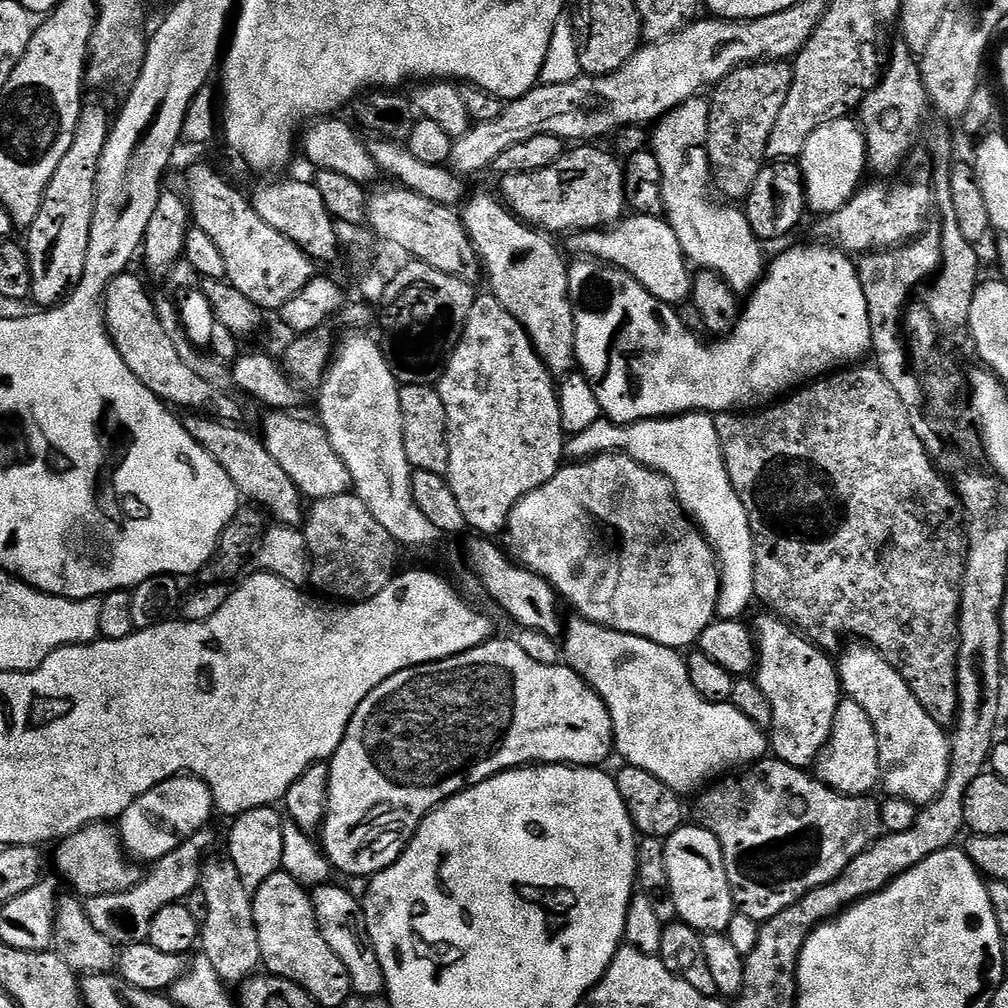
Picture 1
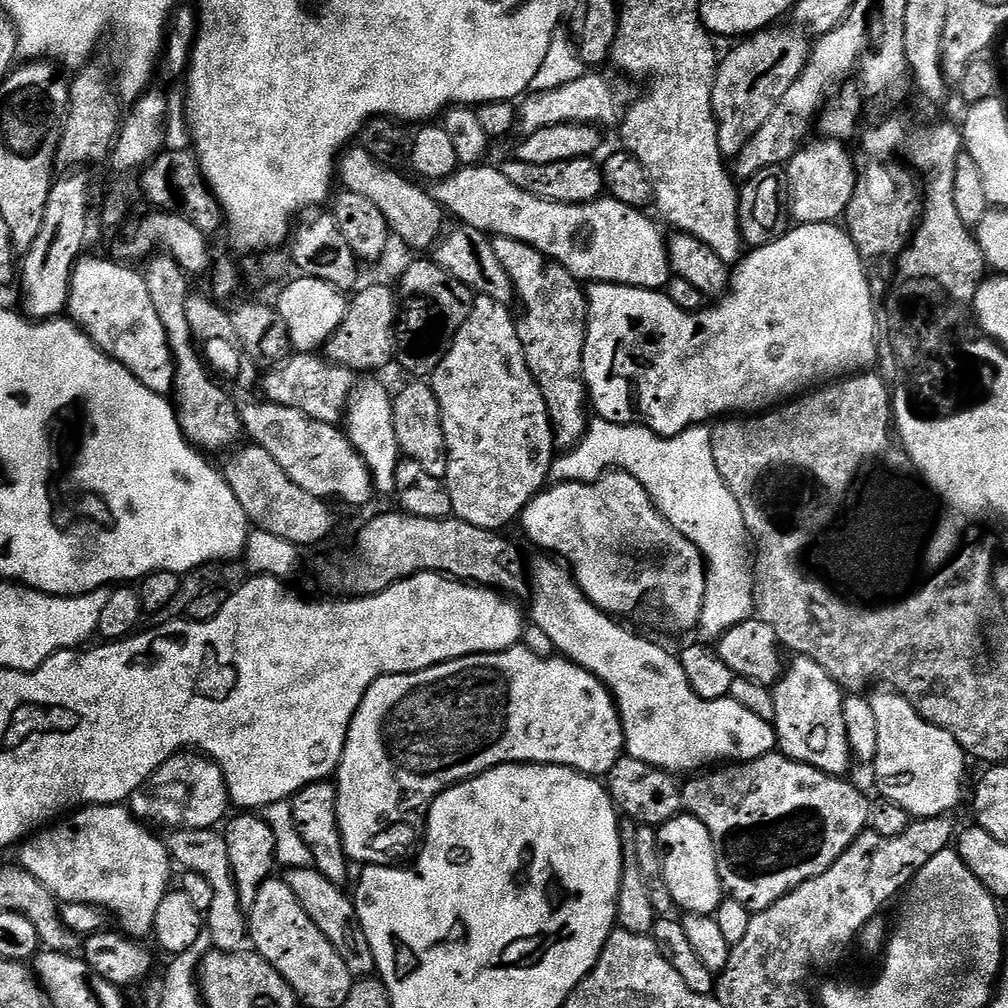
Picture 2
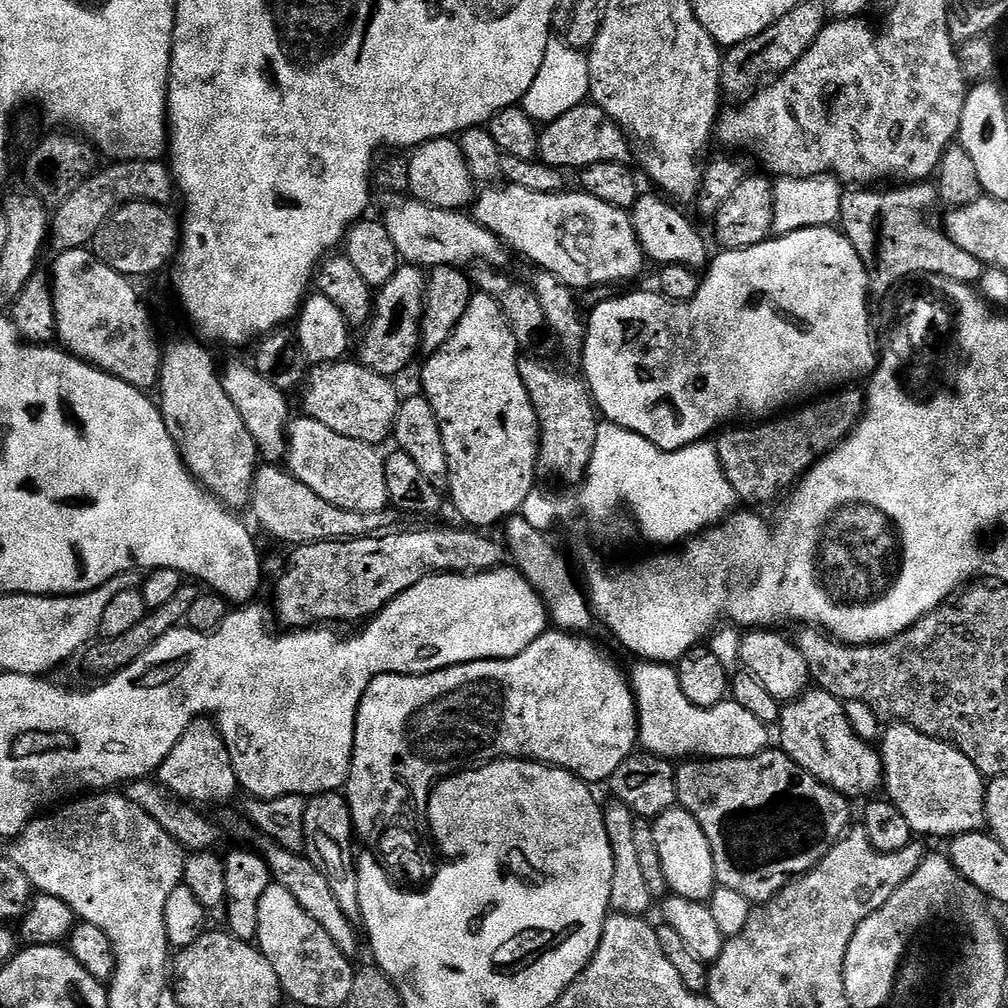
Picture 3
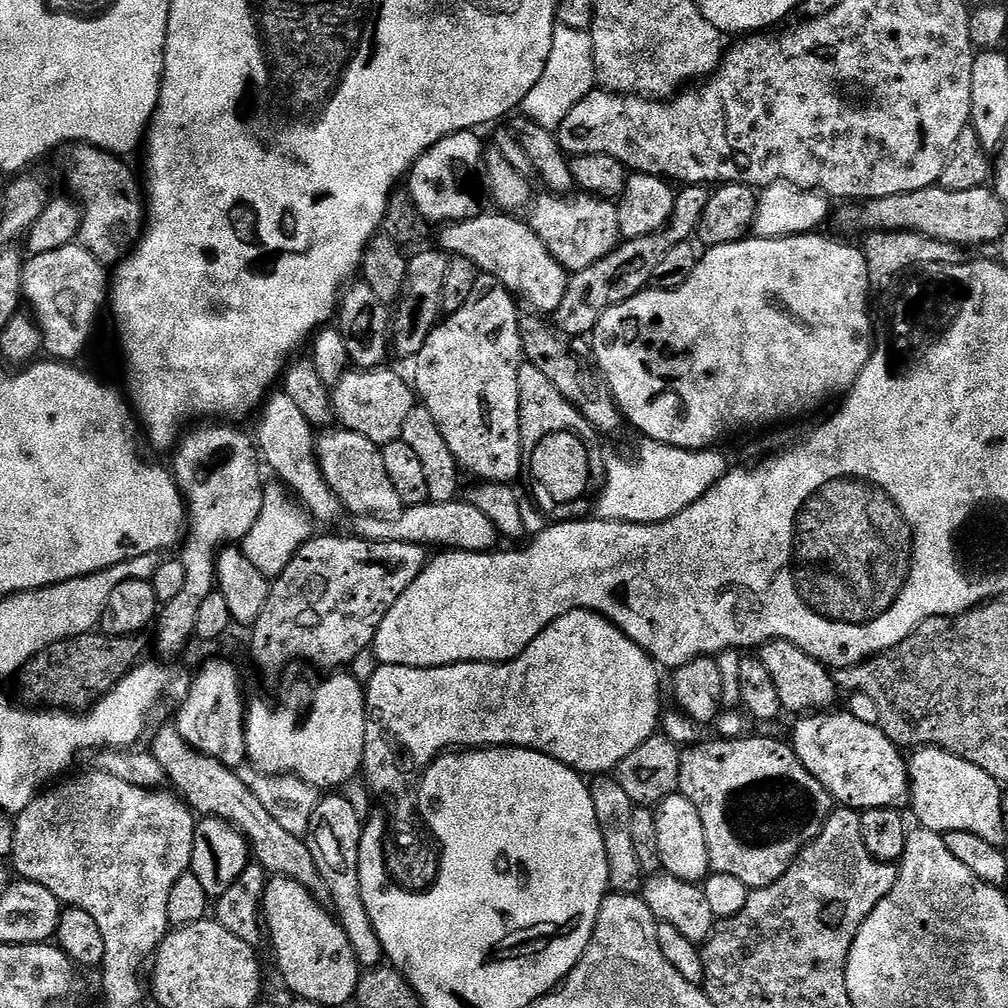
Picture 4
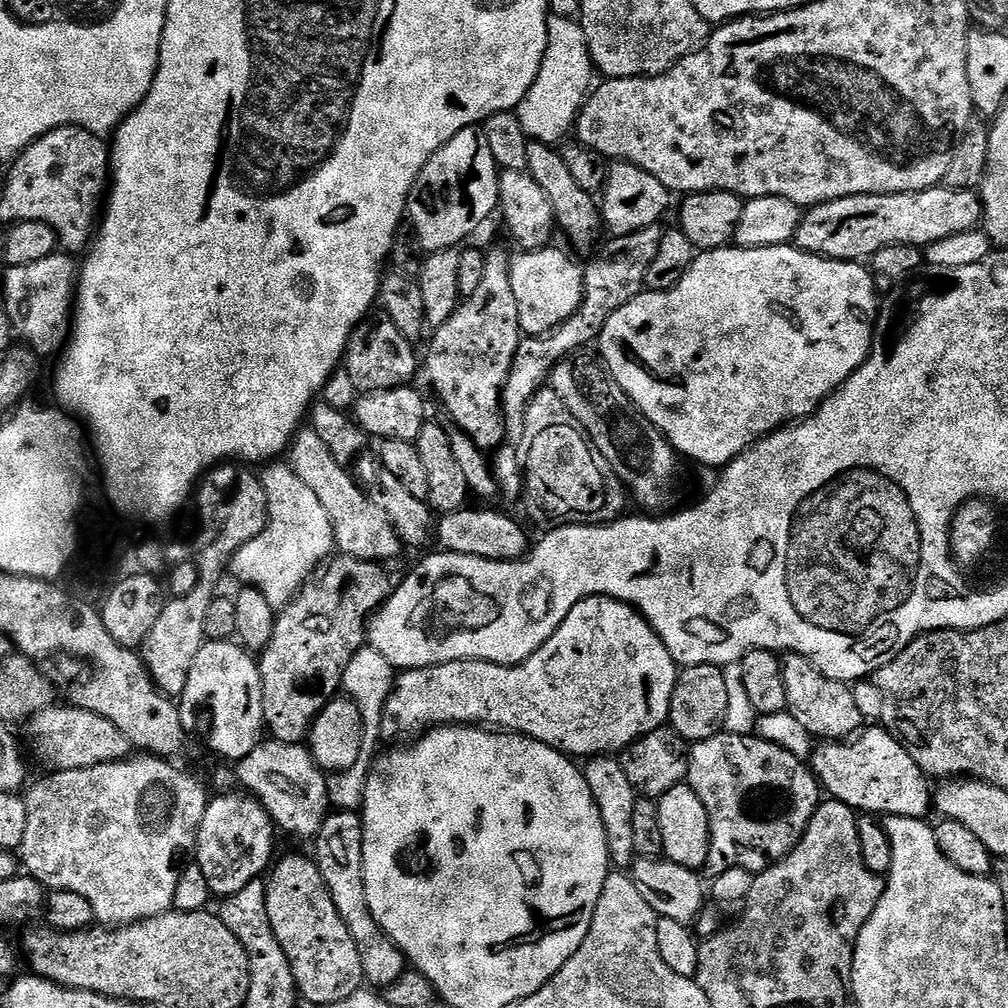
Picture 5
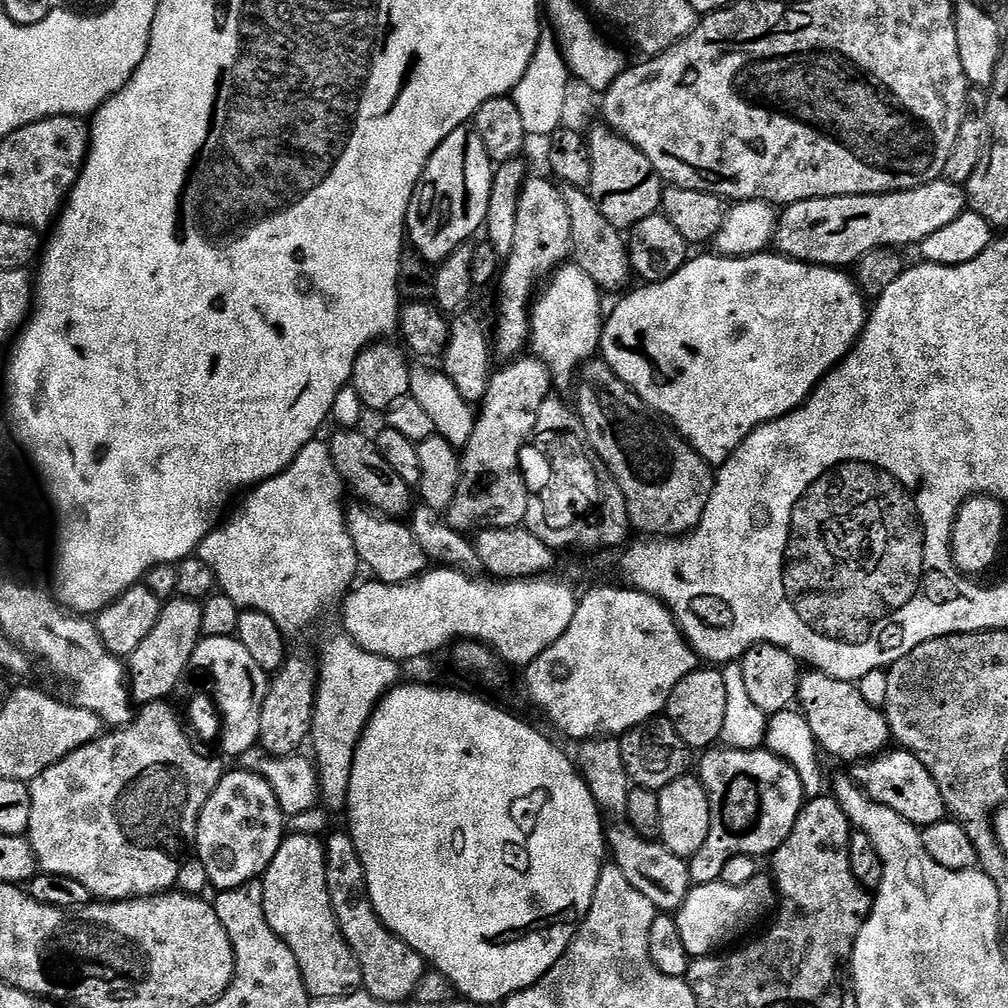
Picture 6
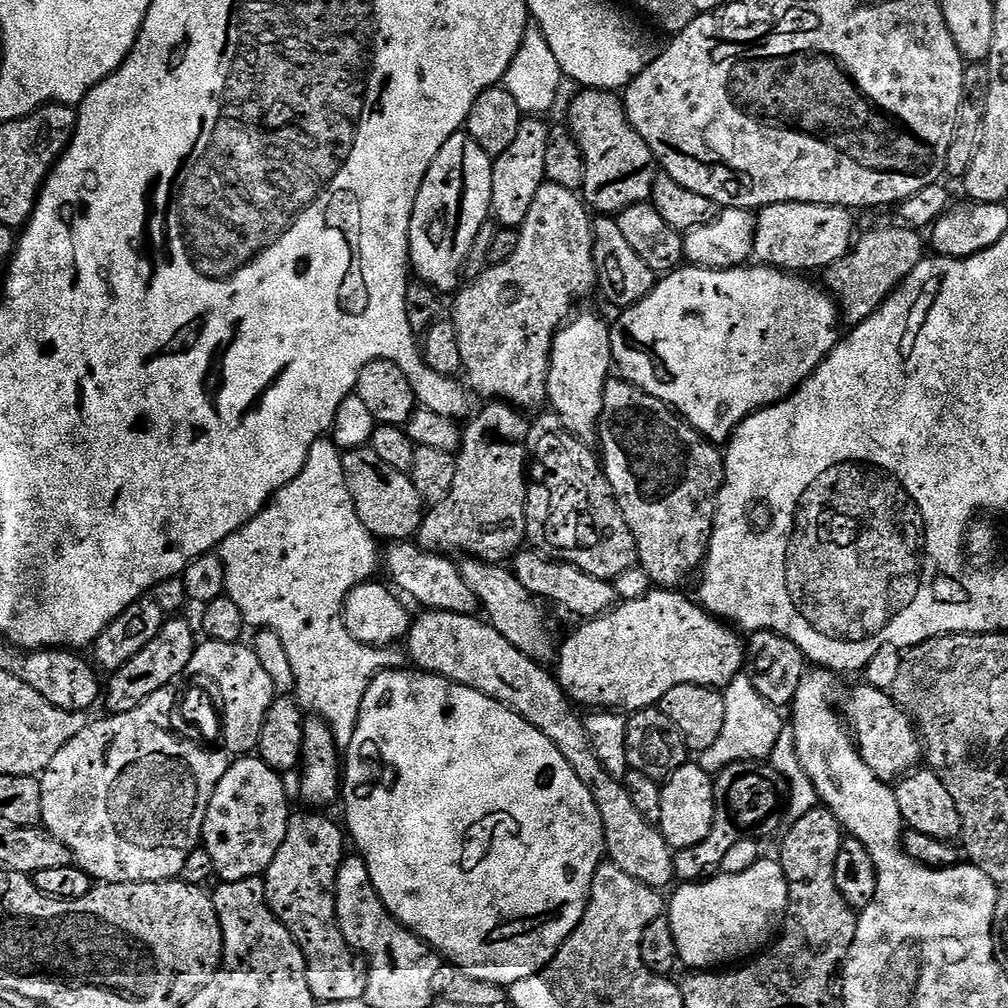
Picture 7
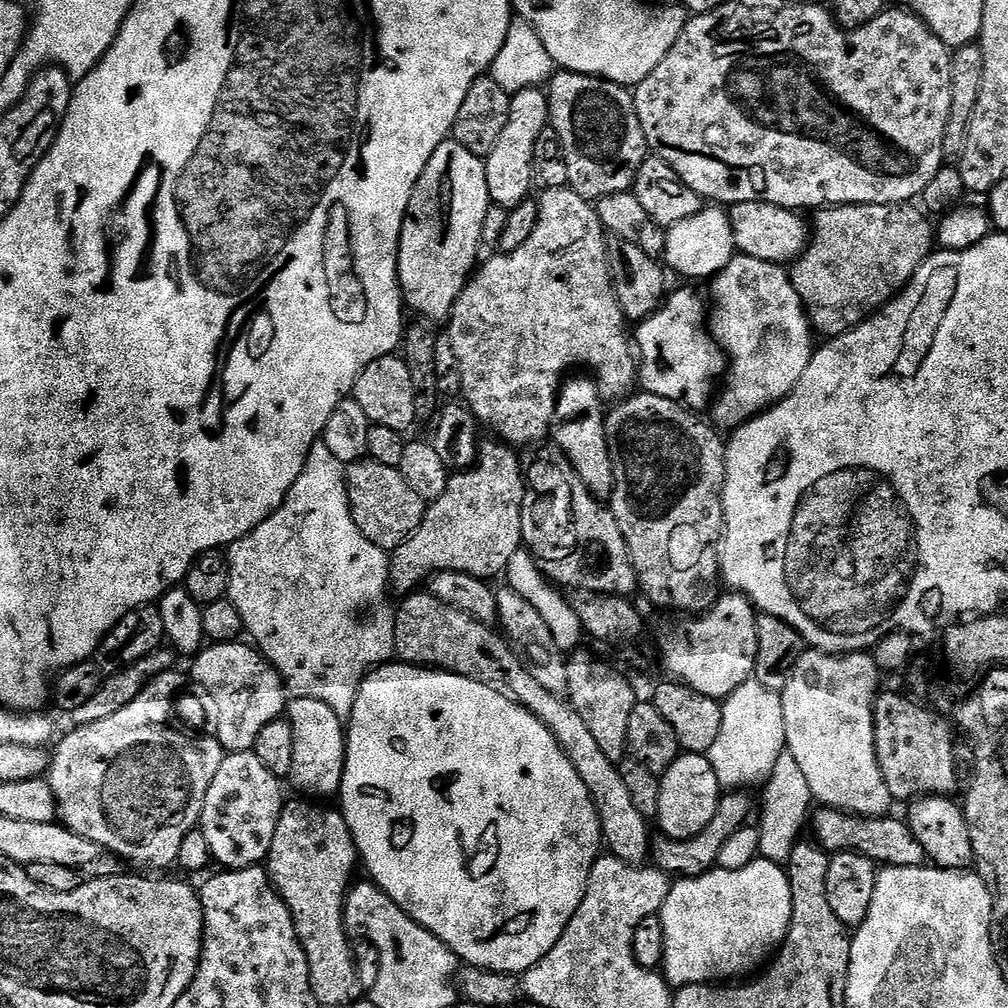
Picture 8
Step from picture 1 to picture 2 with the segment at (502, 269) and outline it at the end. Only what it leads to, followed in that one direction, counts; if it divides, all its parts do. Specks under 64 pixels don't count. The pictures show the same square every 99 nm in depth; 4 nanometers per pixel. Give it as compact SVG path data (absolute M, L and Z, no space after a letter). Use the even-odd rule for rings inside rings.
M498 236L492 240L492 245L494 254L498 254L502 266L506 266L506 274L510 274L510 282L516 287L518 304L524 307L524 313L516 320L516 329L526 354L526 366L542 390L550 414L555 447L571 450L584 437L590 419L590 397L584 383L584 347L588 333L585 289L561 264L526 242Z

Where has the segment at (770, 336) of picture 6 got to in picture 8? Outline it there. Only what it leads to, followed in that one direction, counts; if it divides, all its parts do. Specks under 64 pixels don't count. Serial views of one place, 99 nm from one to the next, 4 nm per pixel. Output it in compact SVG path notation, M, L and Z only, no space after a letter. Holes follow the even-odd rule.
M684 286L676 293L669 295L653 316L639 321L634 328L634 344L638 349L638 380L643 391L652 392L662 398L677 400L688 410L707 409L713 399L712 387L716 379L723 377L726 372L726 357L720 350L720 345L712 339L709 325L706 323L706 308L704 300L695 292L695 287Z

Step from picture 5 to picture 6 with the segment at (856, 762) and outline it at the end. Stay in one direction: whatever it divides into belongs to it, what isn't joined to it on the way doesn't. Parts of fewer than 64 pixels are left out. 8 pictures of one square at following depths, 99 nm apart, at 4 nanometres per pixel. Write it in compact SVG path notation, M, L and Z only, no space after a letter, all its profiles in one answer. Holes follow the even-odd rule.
M903 750L885 751L883 754L860 763L851 769L851 779L859 784L860 789L875 802L894 810L894 814L902 814L906 822L915 824L922 829L926 826L934 826L946 818L946 809L942 790L934 778L930 778L930 770L918 762L918 758L912 752Z

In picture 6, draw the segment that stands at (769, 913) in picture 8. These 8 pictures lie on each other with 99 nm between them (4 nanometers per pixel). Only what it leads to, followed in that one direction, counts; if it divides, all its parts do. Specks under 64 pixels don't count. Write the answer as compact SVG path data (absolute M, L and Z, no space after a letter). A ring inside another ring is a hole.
M758 874L746 886L726 886L722 883L697 884L689 891L684 904L675 913L678 930L682 934L682 942L686 945L689 956L711 956L723 946L727 940L744 932L755 920L760 920L774 908L777 899L776 889L769 877Z

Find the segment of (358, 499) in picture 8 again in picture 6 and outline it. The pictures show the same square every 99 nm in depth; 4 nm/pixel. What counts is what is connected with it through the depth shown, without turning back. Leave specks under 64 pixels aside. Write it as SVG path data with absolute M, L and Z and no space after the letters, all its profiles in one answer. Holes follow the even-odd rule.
M336 430L332 440L327 441L328 449L336 472L340 475L343 487L348 488L357 496L361 505L367 506L371 511L384 518L400 518L413 507L414 492L382 458L376 449L376 441L371 435L363 436L360 430Z

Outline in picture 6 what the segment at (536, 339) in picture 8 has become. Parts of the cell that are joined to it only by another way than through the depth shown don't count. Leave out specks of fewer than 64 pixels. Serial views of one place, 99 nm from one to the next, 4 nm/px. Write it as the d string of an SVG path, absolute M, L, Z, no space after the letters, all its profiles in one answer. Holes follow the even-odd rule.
M529 178L520 191L514 250L510 250L503 261L498 276L500 289L496 292L496 332L494 328L494 352L497 357L516 358L529 347L530 309L534 297L542 282L547 281L569 259L572 251L570 214L566 211L563 191L551 179L548 180Z

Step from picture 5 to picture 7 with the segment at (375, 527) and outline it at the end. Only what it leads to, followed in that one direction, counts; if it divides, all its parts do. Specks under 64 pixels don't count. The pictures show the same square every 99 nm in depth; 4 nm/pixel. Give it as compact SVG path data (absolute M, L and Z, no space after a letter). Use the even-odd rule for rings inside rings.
M392 542L387 548L388 553L385 551L382 556L383 567L388 567L389 578L397 584L395 587L405 597L408 595L410 599L417 600L424 604L420 606L428 610L453 612L463 616L477 611L478 601L474 590L466 586L466 578L462 578L460 565L455 559L440 552L427 552L416 542Z

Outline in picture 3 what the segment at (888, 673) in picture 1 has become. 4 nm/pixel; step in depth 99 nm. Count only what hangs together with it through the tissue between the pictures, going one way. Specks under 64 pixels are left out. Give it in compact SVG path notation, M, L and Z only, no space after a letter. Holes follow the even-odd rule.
M892 722L883 729L882 739L878 744L878 751L884 762L884 784L888 792L887 799L892 801L906 822L910 822L910 830L917 837L945 836L951 838L961 836L967 832L979 832L988 823L984 793L986 791L986 778L953 744L945 740L935 740L922 734L913 724Z

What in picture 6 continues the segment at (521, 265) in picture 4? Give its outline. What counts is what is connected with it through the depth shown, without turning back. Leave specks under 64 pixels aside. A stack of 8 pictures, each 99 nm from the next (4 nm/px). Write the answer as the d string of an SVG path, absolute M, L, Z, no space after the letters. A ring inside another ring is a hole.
M568 262L552 273L546 287L535 297L530 309L530 348L550 370L557 389L571 389L580 369L600 352L606 319L600 296L602 292L594 278L575 262Z

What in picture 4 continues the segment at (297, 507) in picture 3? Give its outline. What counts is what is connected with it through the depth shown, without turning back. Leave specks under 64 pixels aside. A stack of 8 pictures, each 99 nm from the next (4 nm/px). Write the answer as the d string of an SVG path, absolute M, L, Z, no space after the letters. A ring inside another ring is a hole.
M464 498L450 502L409 504L401 507L394 516L353 515L351 535L370 542L410 542L423 544L432 550L455 550L458 552L490 552L497 547L498 533L494 522Z

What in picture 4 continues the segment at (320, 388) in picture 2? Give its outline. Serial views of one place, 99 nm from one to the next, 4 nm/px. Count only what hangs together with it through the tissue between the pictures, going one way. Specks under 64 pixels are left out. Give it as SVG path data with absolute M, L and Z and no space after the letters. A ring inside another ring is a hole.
M391 367L369 368L367 370L348 370L341 380L331 389L332 410L335 419L340 420L341 429L362 434L362 438L370 438L370 442L381 446L400 439L402 426L406 423L406 418L410 410L417 407L418 397L414 391L413 385L408 384L396 372L391 372Z

